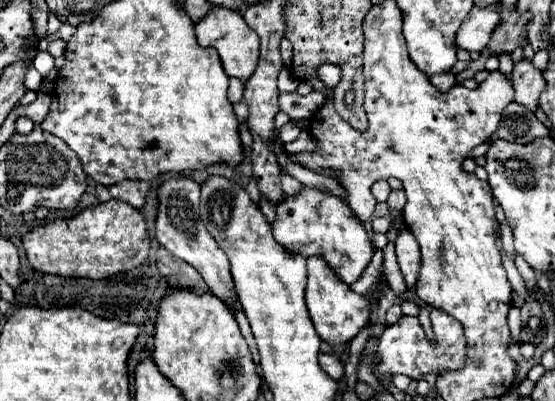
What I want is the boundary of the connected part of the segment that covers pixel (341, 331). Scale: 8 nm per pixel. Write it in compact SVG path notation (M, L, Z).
M308 259L308 285L306 285L306 305L310 311L310 319L320 335L322 341L330 345L344 345L350 343L362 329L370 325L370 313L372 313L372 301L378 301L382 297L382 283L384 283L384 267L380 269L380 287L372 295L358 295L350 291L328 265L324 265L324 259Z

